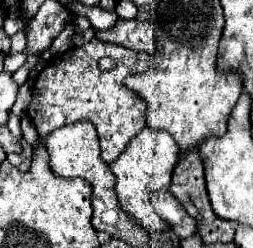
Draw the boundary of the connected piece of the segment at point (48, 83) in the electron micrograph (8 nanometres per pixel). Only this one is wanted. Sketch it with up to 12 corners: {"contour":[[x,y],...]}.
{"contour":[[92,39],[52,59],[28,117],[44,139],[90,121],[110,165],[146,125],[124,79],[146,53]]}

